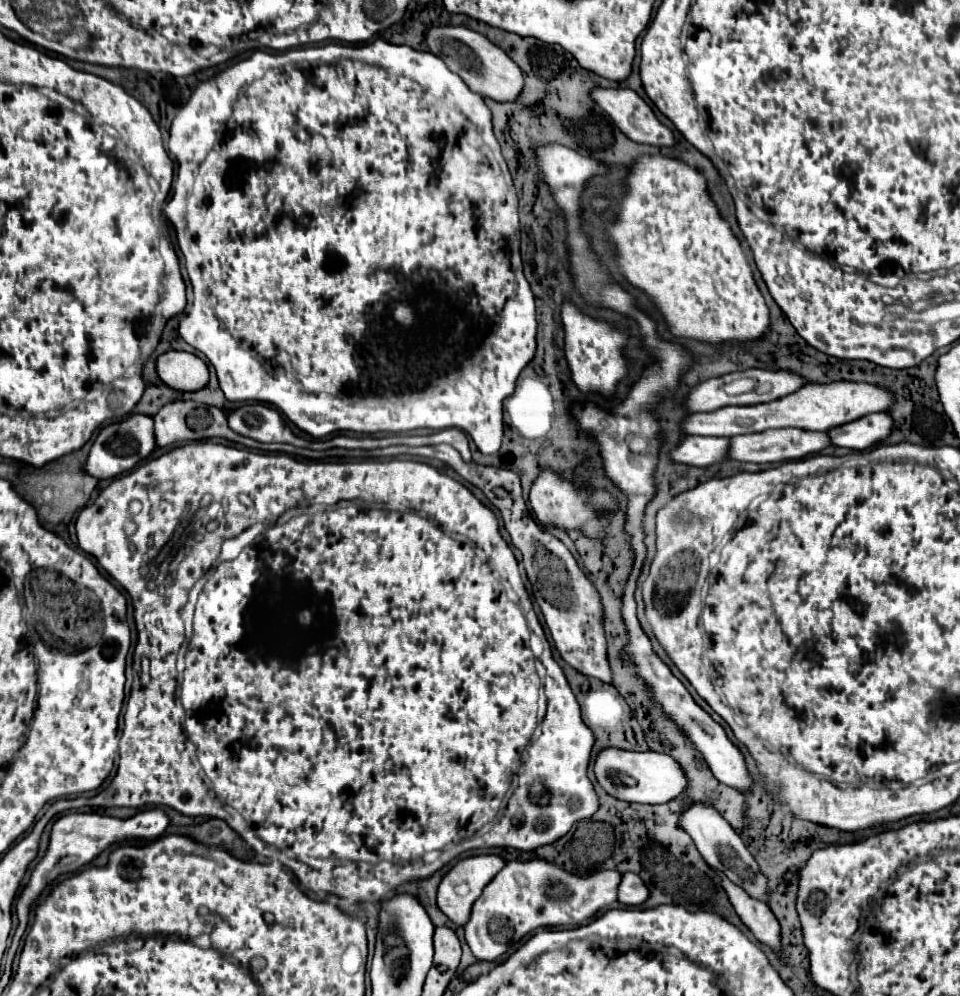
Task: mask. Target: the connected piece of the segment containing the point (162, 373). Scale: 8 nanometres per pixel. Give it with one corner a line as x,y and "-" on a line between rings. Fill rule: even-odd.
169,350
157,358
159,378
173,390
195,392
201,390
209,380
207,364
189,352

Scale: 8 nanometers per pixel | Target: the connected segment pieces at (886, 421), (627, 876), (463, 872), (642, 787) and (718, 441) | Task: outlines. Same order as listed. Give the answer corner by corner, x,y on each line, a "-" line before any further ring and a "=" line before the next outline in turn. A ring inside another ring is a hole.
883,412
883,414
867,414
855,422
837,426
835,430
829,430
827,436
833,446
841,446
849,450
867,450
875,442
887,438
891,428
893,428
893,420
887,412
=
623,872
621,874
623,882
619,884
619,894
617,894
617,900
625,906
639,906
647,900
649,896
649,890
647,886
643,884
643,880
633,874
633,872
=
473,856
473,858
465,858
459,860
441,880
439,884
439,892
437,892
437,904
441,908
441,912
445,916
449,916
457,926
463,926
469,920
471,914
471,906
473,902
481,896
483,888
495,878
495,874
499,872
499,868
505,866
505,860
501,856
=
605,748
595,758
595,776
601,788
623,802
637,802
637,804
663,804
677,798
687,788
687,778
679,764
659,752
631,752
619,748
=
685,436
671,452
669,460
675,464
691,466
709,466
713,462
725,460
729,440
727,438
703,438
703,436

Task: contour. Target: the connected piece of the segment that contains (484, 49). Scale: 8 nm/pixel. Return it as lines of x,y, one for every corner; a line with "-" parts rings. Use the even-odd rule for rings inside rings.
433,26
425,34
427,50
439,56
447,68
463,78
463,82
477,94
485,98
493,98
497,102
515,100
523,90
521,68
493,42
489,42
483,34
473,32
465,26

